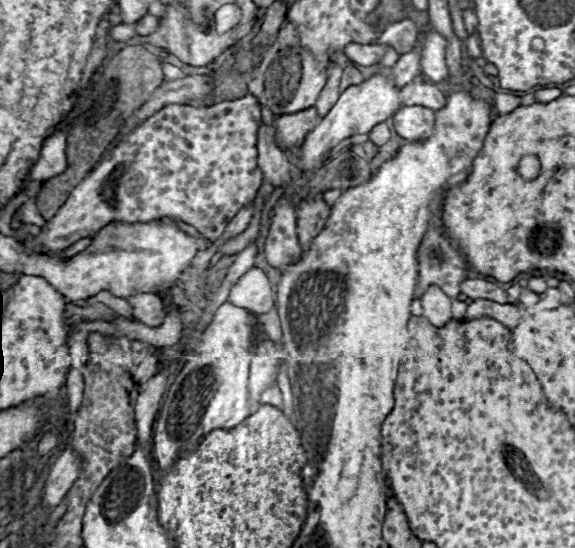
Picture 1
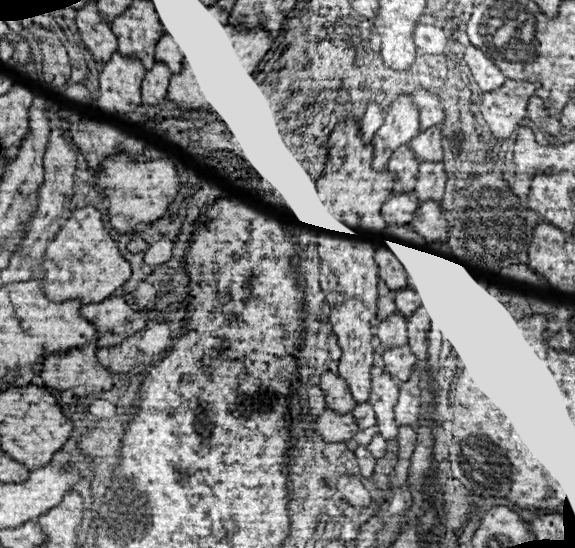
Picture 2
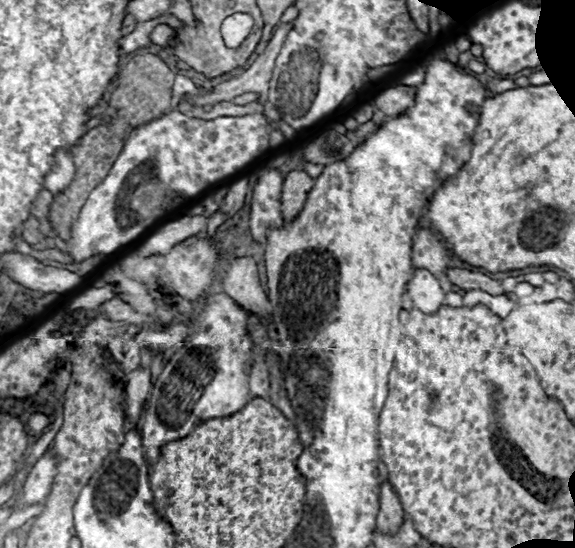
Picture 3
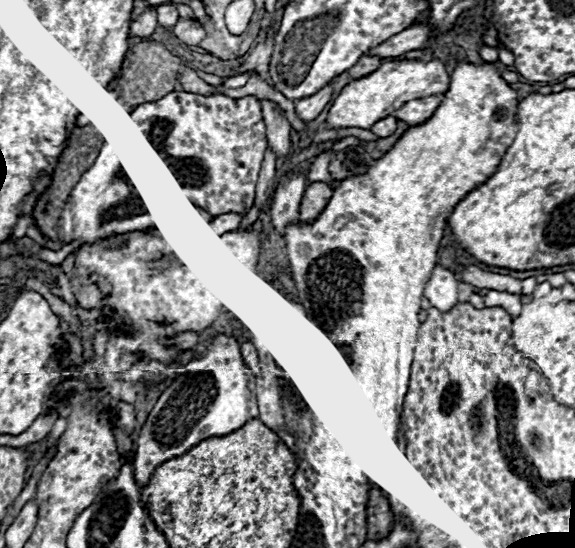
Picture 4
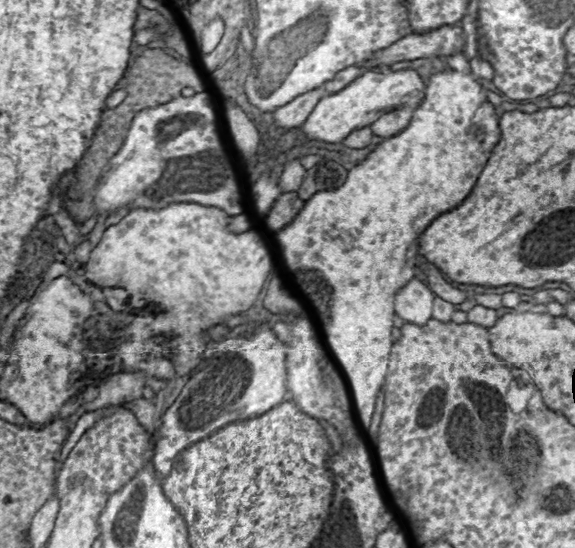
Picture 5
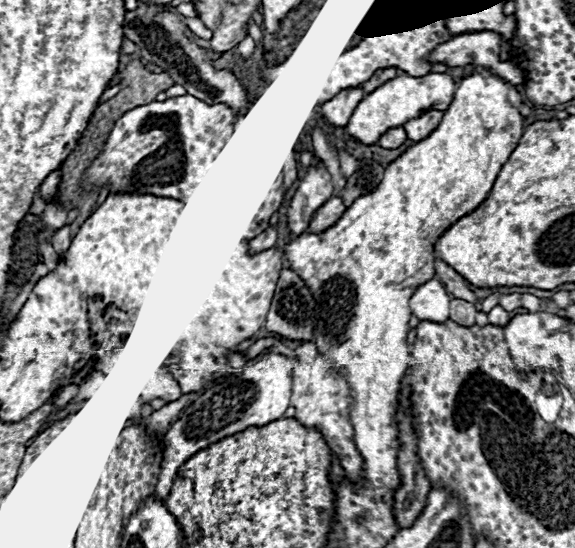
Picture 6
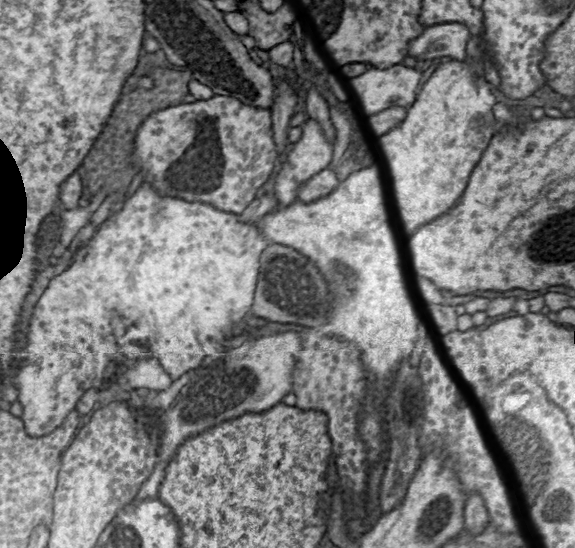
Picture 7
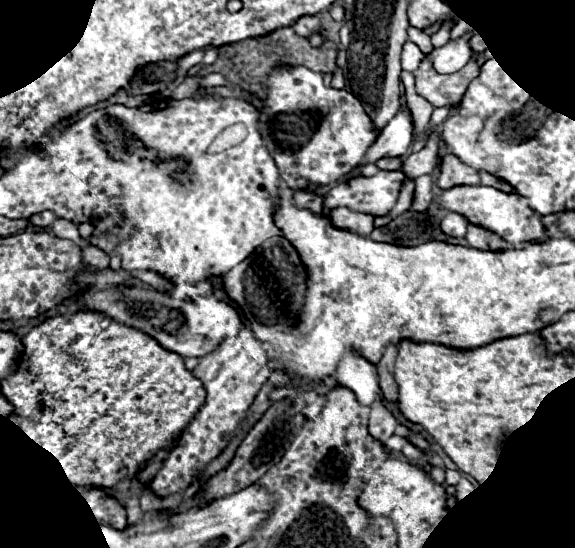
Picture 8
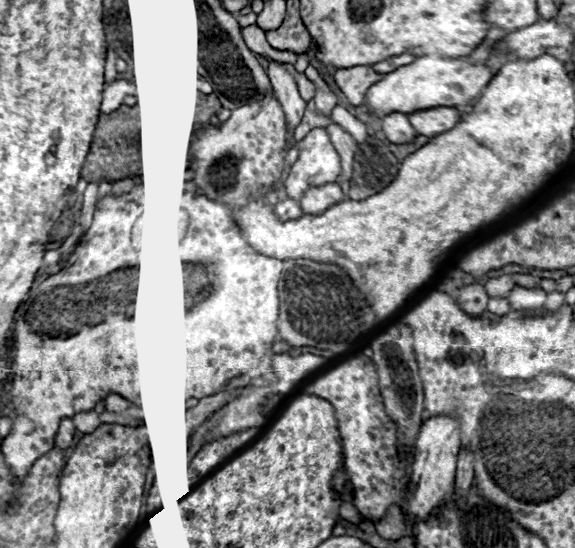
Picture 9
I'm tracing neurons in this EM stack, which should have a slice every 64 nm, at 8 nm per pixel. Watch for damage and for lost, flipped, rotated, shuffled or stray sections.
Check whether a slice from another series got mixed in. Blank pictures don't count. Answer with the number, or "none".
2

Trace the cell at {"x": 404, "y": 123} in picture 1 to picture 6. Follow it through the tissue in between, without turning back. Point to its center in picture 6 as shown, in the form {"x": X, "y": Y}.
{"x": 426, "y": 125}

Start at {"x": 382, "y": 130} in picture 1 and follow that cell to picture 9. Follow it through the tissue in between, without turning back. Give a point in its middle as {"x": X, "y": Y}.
{"x": 398, "y": 131}

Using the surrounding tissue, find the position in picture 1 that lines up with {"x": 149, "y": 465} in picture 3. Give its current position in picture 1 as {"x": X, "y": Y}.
{"x": 156, "y": 475}

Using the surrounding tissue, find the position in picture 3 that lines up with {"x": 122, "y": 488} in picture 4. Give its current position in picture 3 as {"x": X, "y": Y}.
{"x": 128, "y": 465}

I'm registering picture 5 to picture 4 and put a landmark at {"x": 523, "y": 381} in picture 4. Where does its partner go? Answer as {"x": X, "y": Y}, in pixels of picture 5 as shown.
{"x": 508, "y": 388}

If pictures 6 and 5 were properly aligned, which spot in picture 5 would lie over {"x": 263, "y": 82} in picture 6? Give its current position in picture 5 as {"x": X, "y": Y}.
{"x": 260, "y": 102}

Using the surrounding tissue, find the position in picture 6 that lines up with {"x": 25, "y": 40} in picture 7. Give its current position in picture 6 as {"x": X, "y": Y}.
{"x": 13, "y": 42}

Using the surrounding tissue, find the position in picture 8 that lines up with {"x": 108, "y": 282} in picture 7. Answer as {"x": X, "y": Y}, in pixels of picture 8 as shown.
{"x": 149, "y": 149}

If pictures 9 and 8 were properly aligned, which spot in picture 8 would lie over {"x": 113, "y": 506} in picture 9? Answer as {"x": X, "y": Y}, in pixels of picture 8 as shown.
{"x": 13, "y": 297}

